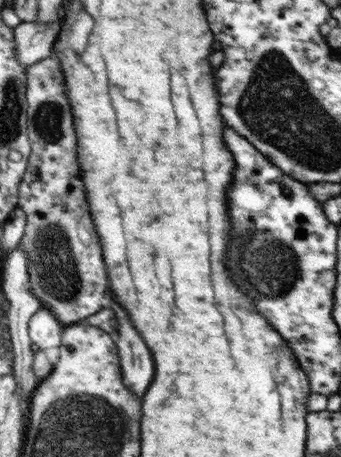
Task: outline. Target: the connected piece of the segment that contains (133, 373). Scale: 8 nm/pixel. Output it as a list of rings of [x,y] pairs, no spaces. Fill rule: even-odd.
[[[111,298],[111,306],[113,306],[114,314],[119,320],[119,338],[117,338],[117,348],[119,348],[119,358],[121,358],[121,372],[123,372],[123,380],[125,386],[137,394],[143,396],[145,390],[149,388],[153,376],[155,376],[155,368],[153,368],[153,358],[149,348],[145,346],[145,342],[141,340],[141,336],[137,334],[137,330],[131,326],[127,314],[123,312],[123,308],[119,304],[113,302]]]

